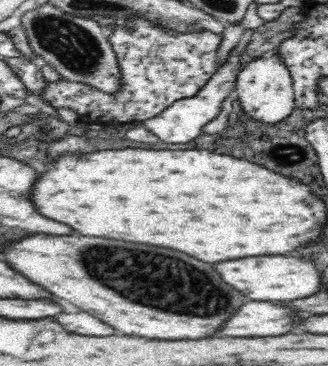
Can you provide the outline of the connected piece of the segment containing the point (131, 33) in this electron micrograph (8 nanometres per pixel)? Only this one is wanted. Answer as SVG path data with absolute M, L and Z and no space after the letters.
M127 21L123 28L108 32L124 81L120 92L108 94L89 85L67 81L49 82L42 99L52 107L76 109L79 119L99 124L145 122L164 112L177 99L193 97L217 73L217 48L222 34L181 34L163 30L148 21Z

